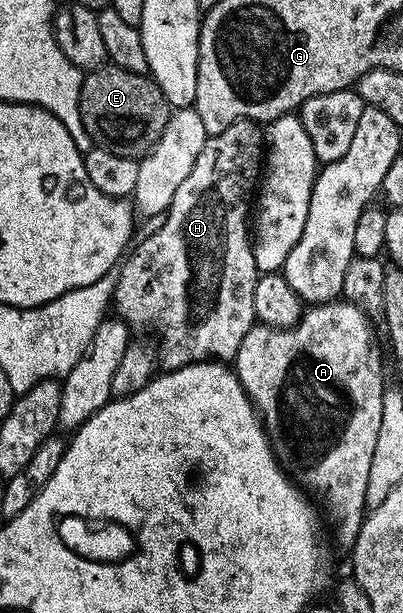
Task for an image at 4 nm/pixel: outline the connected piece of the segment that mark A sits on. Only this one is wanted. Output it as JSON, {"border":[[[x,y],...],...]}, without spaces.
{"border":[[[337,298],[328,304],[309,307],[293,328],[272,328],[268,324],[259,322],[253,324],[250,334],[242,338],[242,346],[238,346],[238,354],[234,361],[235,374],[240,379],[240,384],[246,390],[246,394],[251,398],[252,405],[256,407],[256,414],[260,417],[264,431],[268,433],[272,450],[276,453],[280,467],[290,473],[301,489],[307,490],[315,497],[323,511],[324,508],[328,511],[329,518],[336,523],[336,540],[344,547],[344,550],[351,549],[353,542],[358,538],[358,530],[366,515],[366,486],[369,485],[370,462],[373,461],[378,430],[381,429],[383,394],[386,389],[384,360],[380,357],[380,344],[376,341],[376,332],[372,329],[372,324],[373,321],[357,304],[350,304],[343,298]]]}

